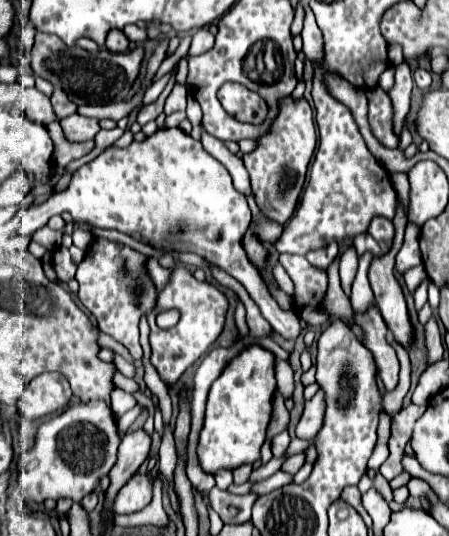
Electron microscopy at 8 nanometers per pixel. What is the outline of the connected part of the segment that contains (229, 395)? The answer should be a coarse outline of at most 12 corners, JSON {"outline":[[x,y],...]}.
{"outline":[[250,346],[214,380],[204,472],[260,460],[274,354]]}

